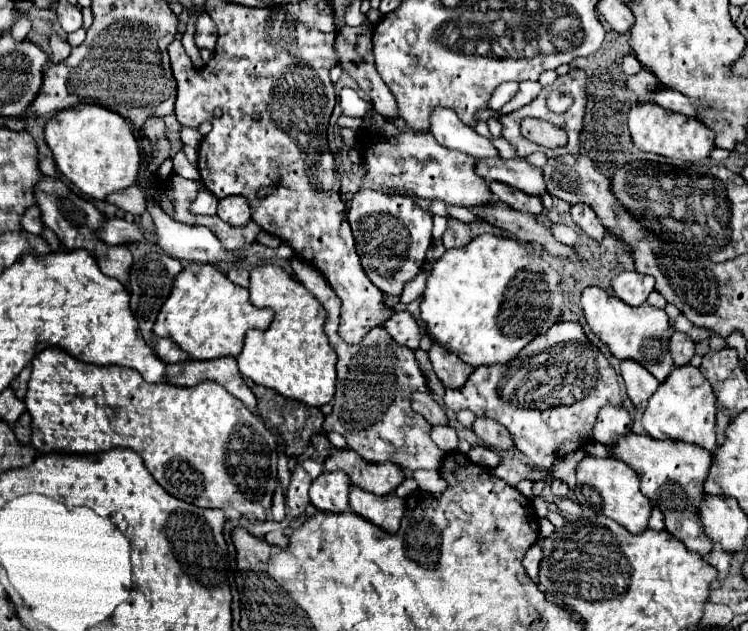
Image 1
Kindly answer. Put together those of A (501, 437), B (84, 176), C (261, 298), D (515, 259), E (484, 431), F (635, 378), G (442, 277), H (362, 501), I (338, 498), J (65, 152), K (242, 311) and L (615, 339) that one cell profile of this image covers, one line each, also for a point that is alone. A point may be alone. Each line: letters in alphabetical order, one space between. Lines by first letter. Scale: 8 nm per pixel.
A E
B J
C
D G
F
H
I
K
L

